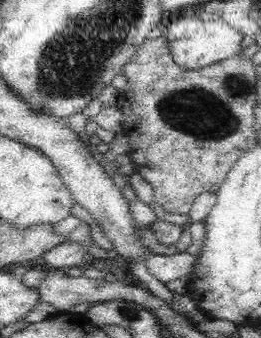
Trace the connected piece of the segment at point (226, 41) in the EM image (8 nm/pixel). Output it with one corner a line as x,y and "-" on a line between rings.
183,18
183,22
173,22
169,32
165,34
167,47
169,47
171,58
177,66
183,69
197,70
226,58
242,54
241,42
244,35
235,30
235,27
228,25
222,20
208,20
195,22
195,18

